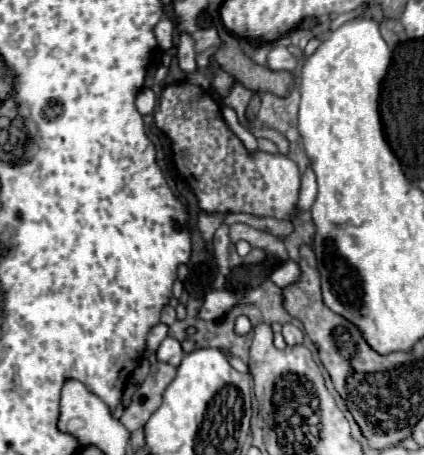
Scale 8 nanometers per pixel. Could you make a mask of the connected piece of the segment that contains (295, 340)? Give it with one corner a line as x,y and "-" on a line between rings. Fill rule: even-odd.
284,324
282,326
282,334
284,334
284,340
288,346
294,346
294,344
302,344
302,332
298,326
294,324

